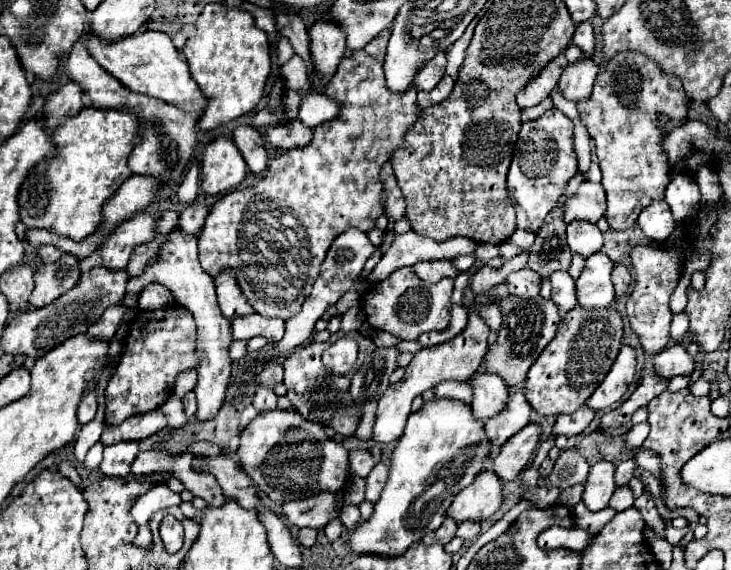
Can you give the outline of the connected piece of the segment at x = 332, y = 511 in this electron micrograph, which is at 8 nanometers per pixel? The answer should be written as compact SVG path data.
M320 493L318 497L308 497L302 501L292 501L282 505L282 515L288 523L296 527L322 529L330 519L338 517L342 503L334 501L330 493Z

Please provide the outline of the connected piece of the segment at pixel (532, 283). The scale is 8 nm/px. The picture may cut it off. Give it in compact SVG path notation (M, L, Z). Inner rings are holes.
M524 267L516 273L510 273L506 277L506 281L510 281L510 293L518 295L518 297L534 297L540 293L540 283L542 277L538 273L532 273L532 269Z

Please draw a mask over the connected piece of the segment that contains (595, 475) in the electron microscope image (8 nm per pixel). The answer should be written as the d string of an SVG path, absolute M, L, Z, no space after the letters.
M598 461L592 465L588 481L584 483L584 503L592 511L600 511L608 507L610 497L616 491L616 481L614 481L616 465L612 461Z

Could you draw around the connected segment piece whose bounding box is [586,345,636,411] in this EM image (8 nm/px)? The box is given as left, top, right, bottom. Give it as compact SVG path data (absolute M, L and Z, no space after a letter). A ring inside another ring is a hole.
M622 345L610 373L600 383L600 387L592 393L586 405L596 411L616 405L626 395L628 385L634 379L634 371L636 371L636 349L632 345Z

